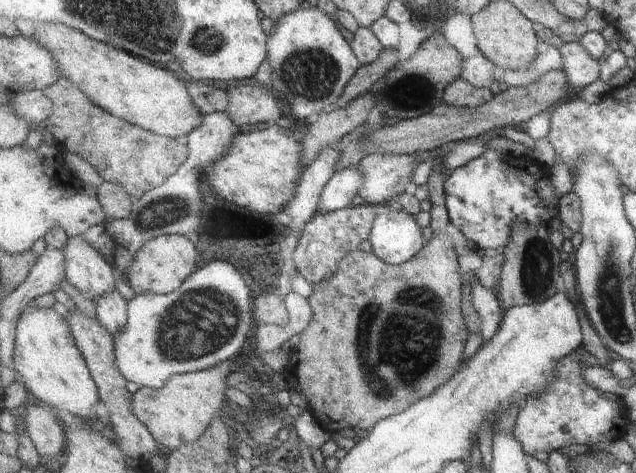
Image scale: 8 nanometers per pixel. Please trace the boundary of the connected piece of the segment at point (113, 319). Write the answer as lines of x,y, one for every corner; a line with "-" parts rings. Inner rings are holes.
112,291
97,302
97,318
110,330
113,338
125,332
129,324
127,300
119,291

